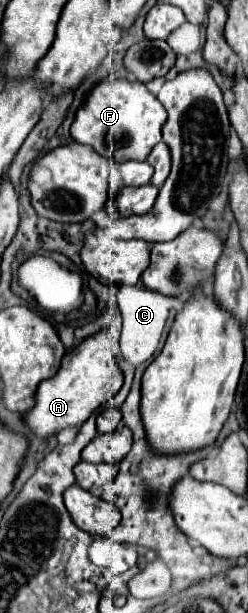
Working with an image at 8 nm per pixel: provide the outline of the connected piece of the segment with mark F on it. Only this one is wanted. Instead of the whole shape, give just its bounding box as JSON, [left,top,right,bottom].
[71,78,165,164]

